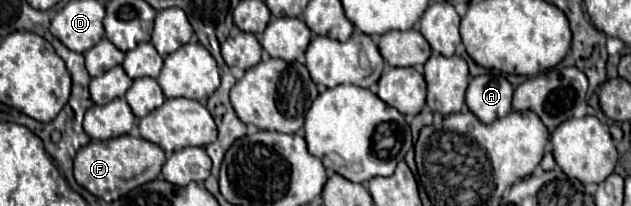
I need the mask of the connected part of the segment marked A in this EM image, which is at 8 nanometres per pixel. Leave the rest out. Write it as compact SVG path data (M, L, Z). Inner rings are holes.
M478 75L466 89L466 105L482 123L492 123L512 111L512 93L504 75Z

